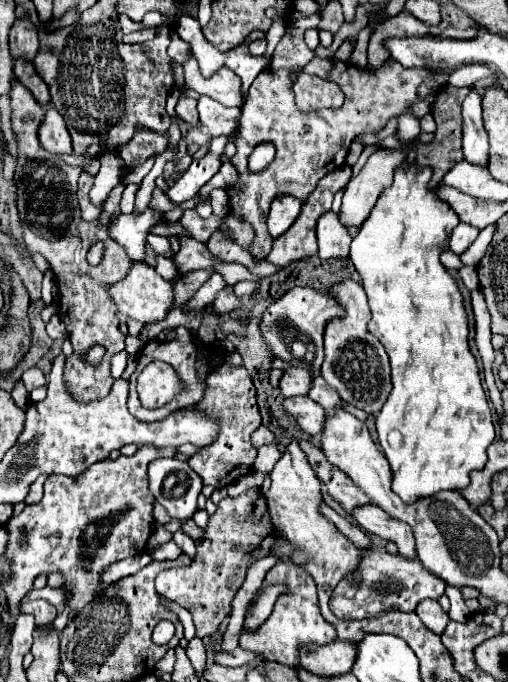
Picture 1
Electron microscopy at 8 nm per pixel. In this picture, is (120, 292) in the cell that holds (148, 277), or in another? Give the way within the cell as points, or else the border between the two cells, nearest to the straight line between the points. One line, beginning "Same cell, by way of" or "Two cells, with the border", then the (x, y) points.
Same cell, by way of (134, 284)

